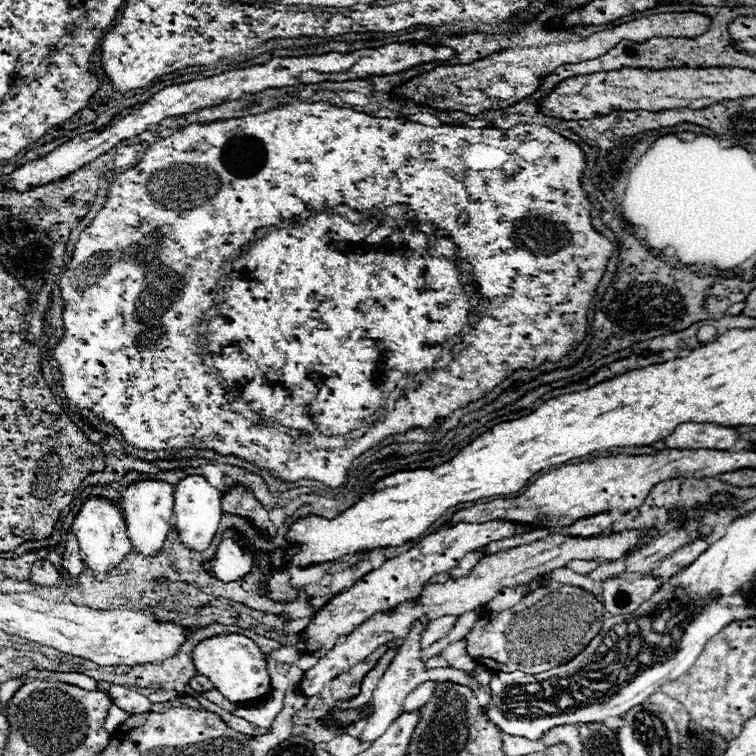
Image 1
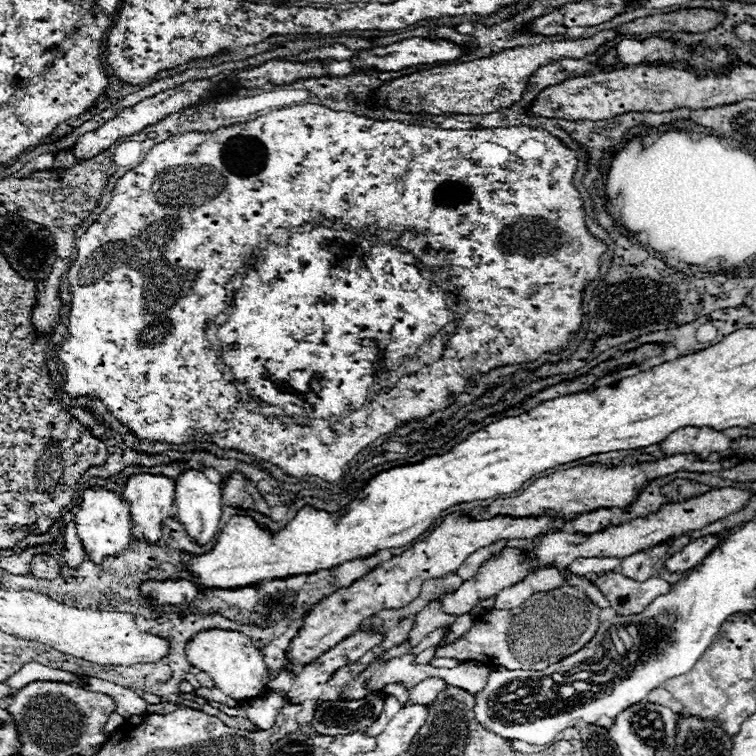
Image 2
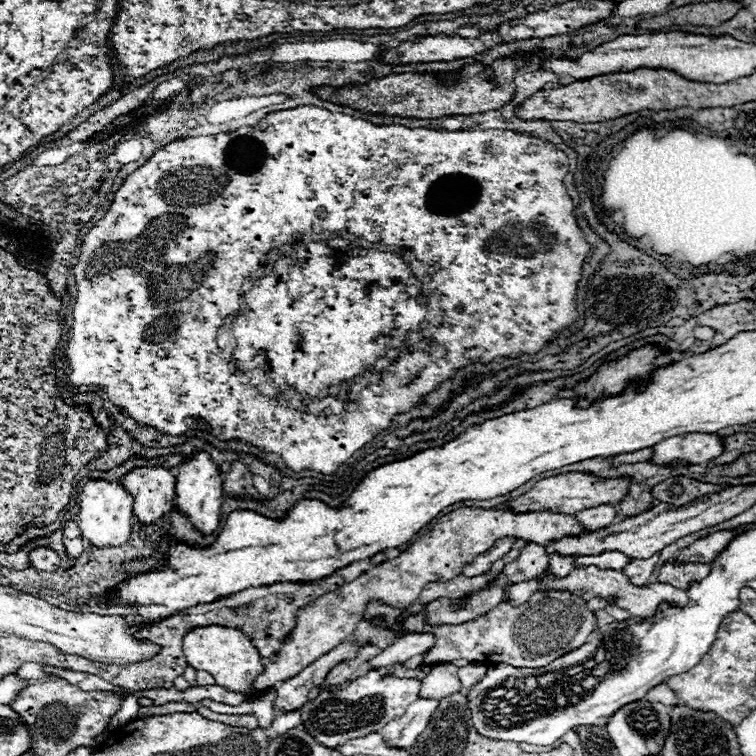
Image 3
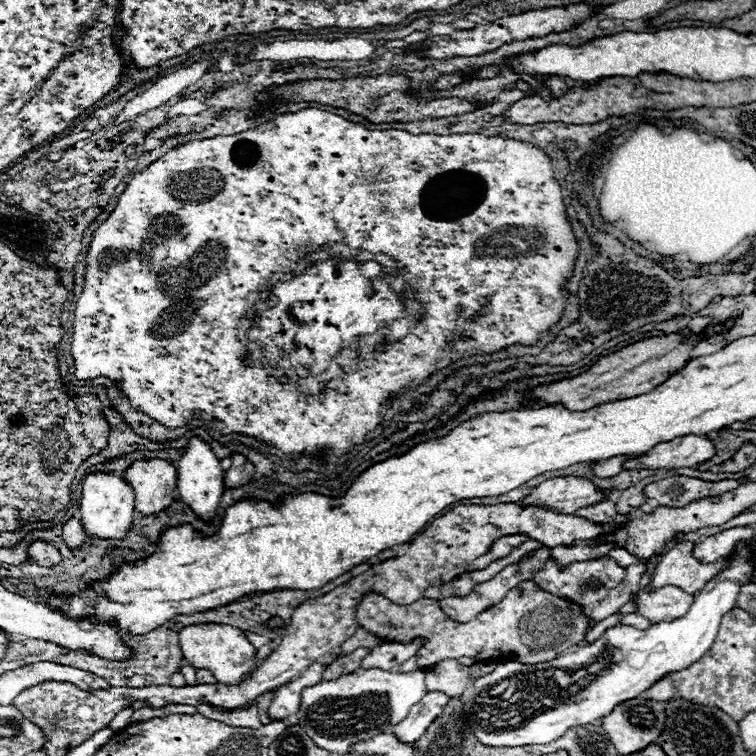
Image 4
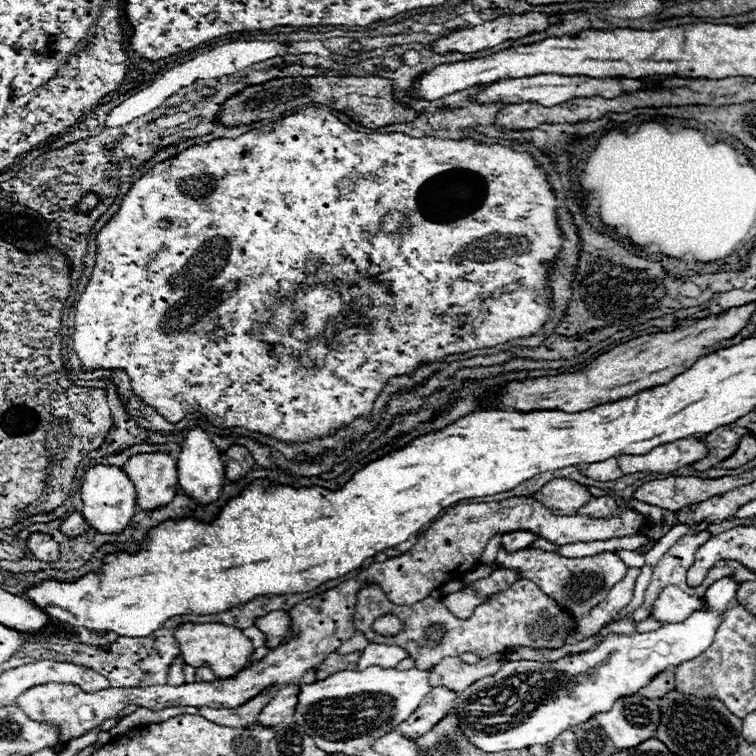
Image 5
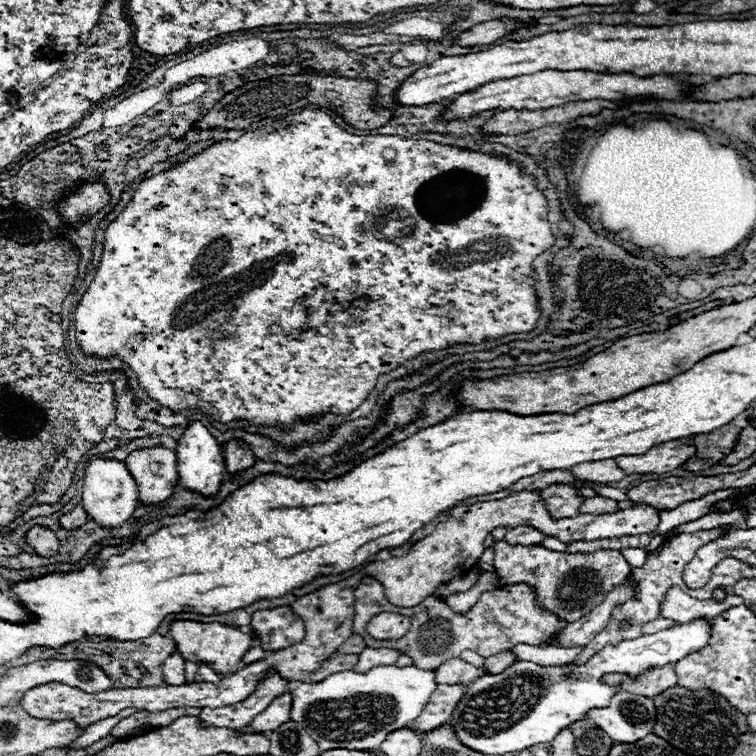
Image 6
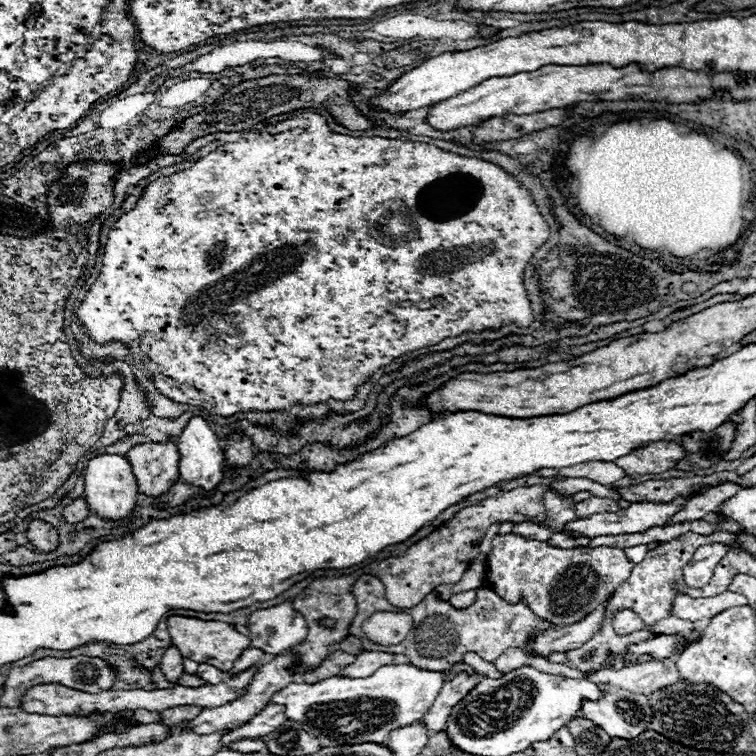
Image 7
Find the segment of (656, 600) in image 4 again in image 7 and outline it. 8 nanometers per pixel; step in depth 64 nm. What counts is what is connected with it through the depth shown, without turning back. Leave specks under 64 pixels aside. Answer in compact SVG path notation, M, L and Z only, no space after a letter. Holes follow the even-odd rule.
M676 592L676 598L672 602L672 616L678 616L682 620L702 620L702 618L714 618L716 614L732 608L732 606L744 606L746 598L736 592L724 592L714 598L690 598L686 594Z

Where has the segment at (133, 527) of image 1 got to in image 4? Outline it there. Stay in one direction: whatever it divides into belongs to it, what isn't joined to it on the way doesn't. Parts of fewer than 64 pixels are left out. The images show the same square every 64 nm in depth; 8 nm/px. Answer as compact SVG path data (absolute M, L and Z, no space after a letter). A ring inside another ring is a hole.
M136 460L122 478L134 490L134 508L142 516L158 514L176 500L176 470L166 460Z

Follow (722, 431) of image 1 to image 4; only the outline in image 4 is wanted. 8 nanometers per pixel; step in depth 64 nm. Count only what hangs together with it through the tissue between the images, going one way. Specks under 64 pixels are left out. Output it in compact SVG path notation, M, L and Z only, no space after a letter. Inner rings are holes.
M680 436L670 442L660 442L656 444L646 456L638 460L626 460L624 468L634 470L634 468L686 468L686 466L696 466L706 460L710 460L716 454L714 442L708 436Z

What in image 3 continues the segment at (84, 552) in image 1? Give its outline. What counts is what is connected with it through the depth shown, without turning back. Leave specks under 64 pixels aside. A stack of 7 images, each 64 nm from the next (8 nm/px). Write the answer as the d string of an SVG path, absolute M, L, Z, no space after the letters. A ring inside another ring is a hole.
M90 480L82 488L80 494L80 512L76 516L78 528L82 538L96 546L96 548L106 548L106 546L122 546L130 538L132 530L132 496L126 494L126 490L116 484L116 482L104 482L104 480Z

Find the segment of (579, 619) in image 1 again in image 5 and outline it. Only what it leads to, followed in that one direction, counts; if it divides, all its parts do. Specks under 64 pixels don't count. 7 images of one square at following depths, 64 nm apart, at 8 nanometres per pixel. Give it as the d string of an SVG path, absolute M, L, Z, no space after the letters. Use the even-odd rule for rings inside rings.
M520 580L506 592L492 596L488 602L476 608L474 616L468 620L454 618L438 598L430 596L412 606L392 604L376 584L370 584L364 586L358 596L354 624L356 630L360 630L374 644L396 644L408 648L416 660L416 668L420 670L430 670L442 658L460 656L464 652L472 652L478 658L488 658L490 654L502 654L514 646L528 646L536 650L562 648L570 640L570 634L576 630L576 618L572 618L568 610L564 610L556 600L546 596L532 580ZM384 614L398 616L406 628L396 636L376 634L372 624Z

